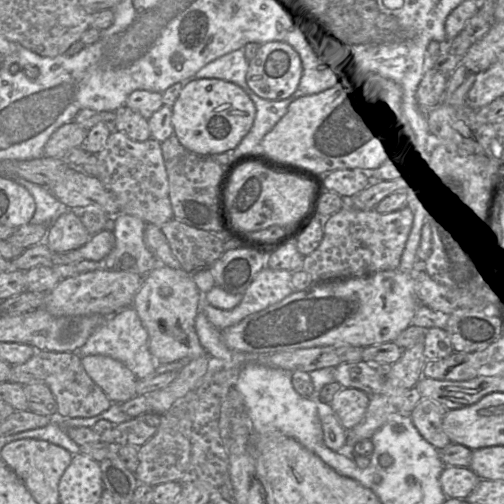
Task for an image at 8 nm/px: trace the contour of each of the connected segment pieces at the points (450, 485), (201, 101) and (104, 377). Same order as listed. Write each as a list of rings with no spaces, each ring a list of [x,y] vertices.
[[[446,466],[439,480],[447,498],[466,499],[481,479],[469,467]]]
[[[217,78],[194,79],[186,83],[171,107],[174,135],[180,144],[198,155],[218,155],[234,150],[250,131],[256,108],[238,85]]]
[[[88,355],[81,363],[90,378],[112,403],[124,403],[136,396],[137,378],[124,364],[105,355]]]

